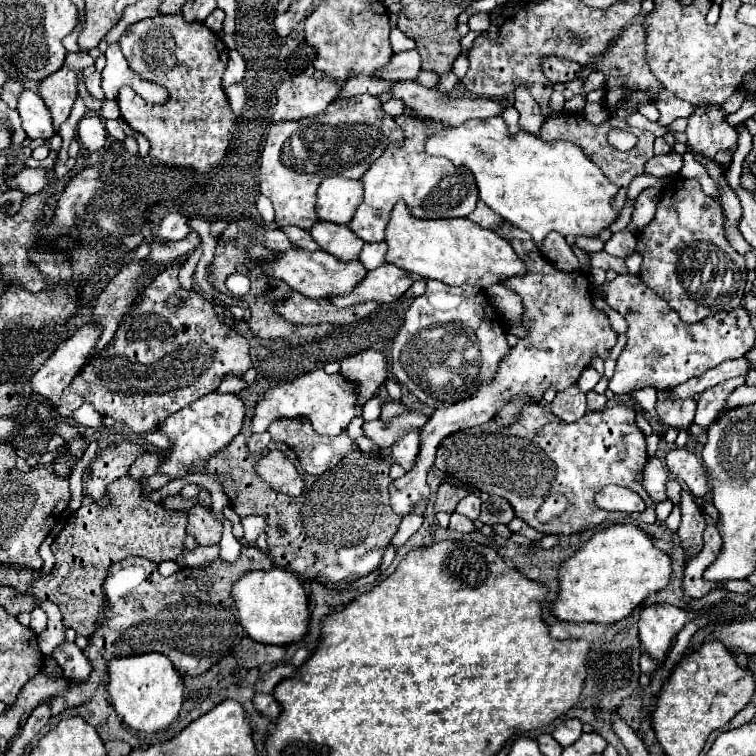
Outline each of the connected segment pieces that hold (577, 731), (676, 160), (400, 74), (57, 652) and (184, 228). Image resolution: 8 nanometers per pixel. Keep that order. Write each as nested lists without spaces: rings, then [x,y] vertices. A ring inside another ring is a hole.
[[[570,718],[562,726],[558,726],[552,736],[558,740],[560,746],[566,748],[566,746],[574,744],[580,738],[580,734],[582,734],[582,722],[578,718]]]
[[[670,152],[666,156],[652,156],[646,162],[644,172],[646,174],[652,174],[652,176],[672,176],[672,174],[678,174],[680,172],[682,164],[684,164],[682,154]]]
[[[406,50],[406,52],[394,54],[392,60],[374,74],[382,76],[384,80],[414,80],[422,70],[420,64],[422,64],[420,54],[416,50]]]
[[[62,642],[60,646],[54,648],[52,652],[54,660],[64,668],[64,676],[66,678],[74,678],[74,680],[86,680],[90,674],[90,662],[86,660],[86,656],[82,654],[82,650],[74,644],[74,642]]]
[[[168,214],[162,224],[160,224],[160,238],[162,240],[182,240],[184,236],[188,236],[190,226],[188,226],[188,218],[182,214]]]

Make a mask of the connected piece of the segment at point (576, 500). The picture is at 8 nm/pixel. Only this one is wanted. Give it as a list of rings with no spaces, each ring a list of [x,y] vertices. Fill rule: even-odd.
[[[530,404],[510,428],[490,420],[448,436],[438,446],[436,468],[480,492],[504,496],[518,518],[546,534],[574,534],[602,524],[606,512],[594,504],[594,496],[608,484],[636,492],[646,504],[638,520],[654,524],[654,502],[646,496],[646,490],[636,484],[636,474],[646,464],[646,436],[636,428],[634,418],[636,412],[630,406],[610,406],[600,412],[586,412],[580,420],[568,424],[556,418],[546,404]],[[552,494],[566,496],[568,508],[552,522],[538,522],[536,512]]]

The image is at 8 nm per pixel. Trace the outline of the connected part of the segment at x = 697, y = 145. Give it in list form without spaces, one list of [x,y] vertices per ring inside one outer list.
[[[696,104],[688,118],[688,148],[702,152],[710,158],[718,150],[736,150],[738,134],[726,122],[726,112],[722,106]]]

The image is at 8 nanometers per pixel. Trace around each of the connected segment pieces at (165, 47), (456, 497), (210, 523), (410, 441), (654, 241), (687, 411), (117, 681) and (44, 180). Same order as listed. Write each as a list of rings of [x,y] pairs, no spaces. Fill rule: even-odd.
[[[160,14],[130,24],[118,44],[134,72],[170,92],[170,100],[162,106],[148,106],[130,88],[122,88],[118,96],[122,120],[150,140],[150,156],[170,166],[194,168],[198,172],[208,172],[216,166],[226,154],[236,120],[222,88],[228,48],[220,36],[202,22],[190,24],[178,14]]]
[[[444,482],[444,484],[440,484],[440,488],[438,488],[438,492],[436,492],[434,510],[436,510],[436,512],[448,512],[448,514],[452,514],[454,508],[456,508],[456,504],[458,504],[464,496],[468,496],[468,490],[466,490],[466,488],[452,486],[452,484]]]
[[[190,510],[188,512],[188,532],[196,536],[200,546],[214,546],[219,542],[221,523],[208,510]]]
[[[406,432],[404,438],[400,438],[400,440],[390,448],[394,460],[396,460],[406,472],[408,472],[410,468],[414,468],[414,464],[416,464],[418,444],[420,444],[418,436],[420,436],[418,432]]]
[[[680,178],[664,188],[652,224],[638,236],[638,252],[644,258],[640,280],[664,298],[686,324],[694,324],[716,312],[730,312],[744,298],[744,256],[724,238],[722,206],[702,192],[698,180]]]
[[[670,388],[658,390],[656,412],[662,418],[662,422],[668,426],[690,428],[694,420],[694,412],[696,412],[696,400],[694,398],[678,400],[676,396],[670,396]]]
[[[150,652],[114,658],[108,664],[108,694],[112,708],[126,726],[142,732],[156,732],[166,728],[178,716],[184,698],[184,684],[166,656]]]
[[[24,168],[18,176],[8,178],[8,188],[22,190],[24,194],[36,194],[48,184],[48,170],[46,168]]]

